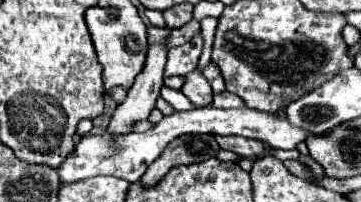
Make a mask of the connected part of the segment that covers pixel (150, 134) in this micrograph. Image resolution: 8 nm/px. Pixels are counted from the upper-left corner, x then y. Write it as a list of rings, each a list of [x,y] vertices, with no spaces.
[[[212,106],[194,108],[188,112],[174,112],[170,116],[164,116],[158,124],[154,124],[148,132],[142,132],[142,134],[130,132],[130,134],[110,136],[104,132],[104,134],[82,136],[74,152],[58,166],[60,182],[68,184],[76,180],[94,178],[94,176],[120,176],[128,182],[136,182],[142,178],[148,166],[162,154],[166,144],[170,144],[174,138],[184,136],[184,134],[220,134],[220,136],[234,134],[234,136],[268,142],[270,146],[282,148],[282,150],[292,150],[296,148],[298,142],[308,138],[306,130],[290,126],[286,118],[278,118],[276,114],[266,114],[266,112],[250,110],[250,108],[238,108],[238,110],[218,110]]]

